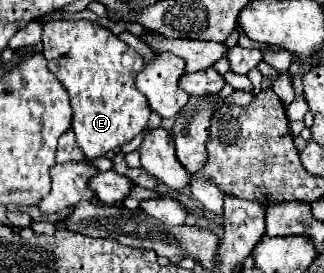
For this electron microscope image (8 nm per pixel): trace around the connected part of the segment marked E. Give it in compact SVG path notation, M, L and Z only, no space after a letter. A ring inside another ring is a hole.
M89 20L45 22L43 56L47 68L69 94L73 132L85 158L95 160L107 152L119 150L125 142L145 130L151 108L147 98L135 88L135 74L143 68L143 58L107 28Z

